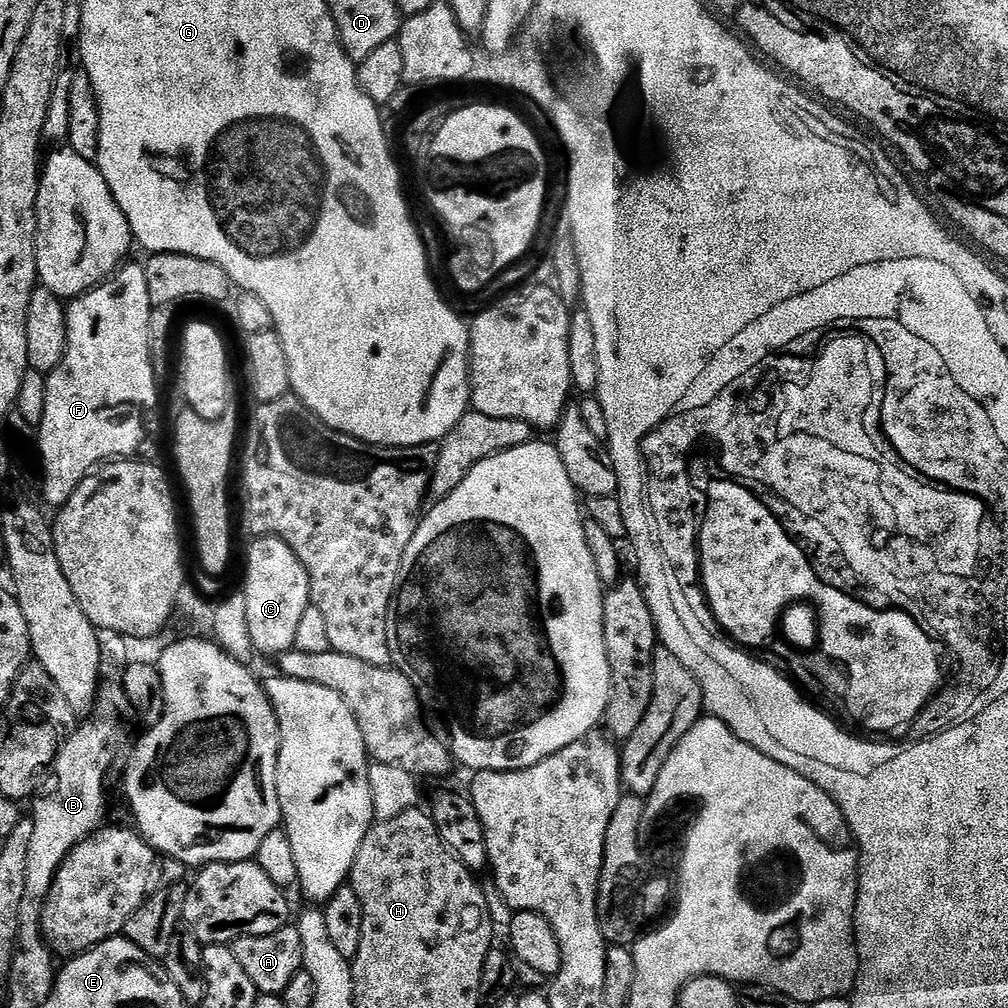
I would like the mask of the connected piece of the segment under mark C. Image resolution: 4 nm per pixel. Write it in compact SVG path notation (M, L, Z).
M261 536L248 548L248 569L244 572L242 599L246 608L246 626L253 649L264 656L278 658L283 652L295 649L294 634L298 621L312 602L310 578L298 558L277 536Z

